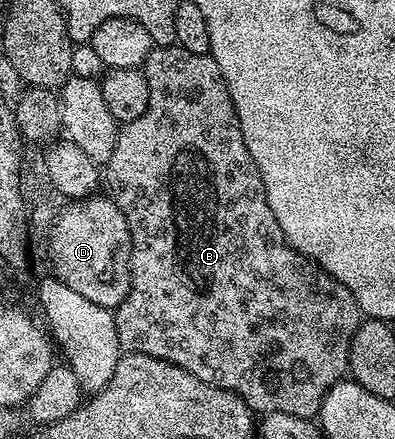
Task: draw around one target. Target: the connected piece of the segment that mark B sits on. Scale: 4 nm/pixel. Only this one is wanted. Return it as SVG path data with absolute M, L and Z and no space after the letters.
M171 46L153 47L144 65L148 78L148 110L132 122L118 129L116 146L112 158L104 165L104 184L110 187L109 199L124 214L130 231L130 289L114 312L116 334L120 338L123 353L135 352L160 358L196 374L200 382L208 382L217 388L235 392L255 413L296 414L305 420L314 420L322 408L324 398L333 384L337 384L350 370L350 347L360 323L358 303L349 290L336 278L332 278L313 260L301 256L287 244L276 222L276 214L268 206L264 194L264 182L258 173L248 146L244 146L244 134L236 114L236 106L228 94L228 86L216 66L214 57L209 54L191 54L188 50Z

